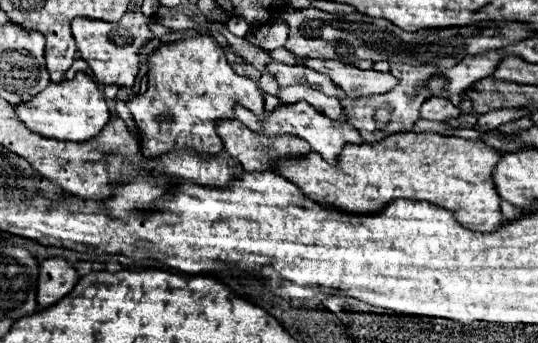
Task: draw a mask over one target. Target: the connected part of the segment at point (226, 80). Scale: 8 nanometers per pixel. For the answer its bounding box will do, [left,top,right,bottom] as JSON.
[128,34,264,160]

